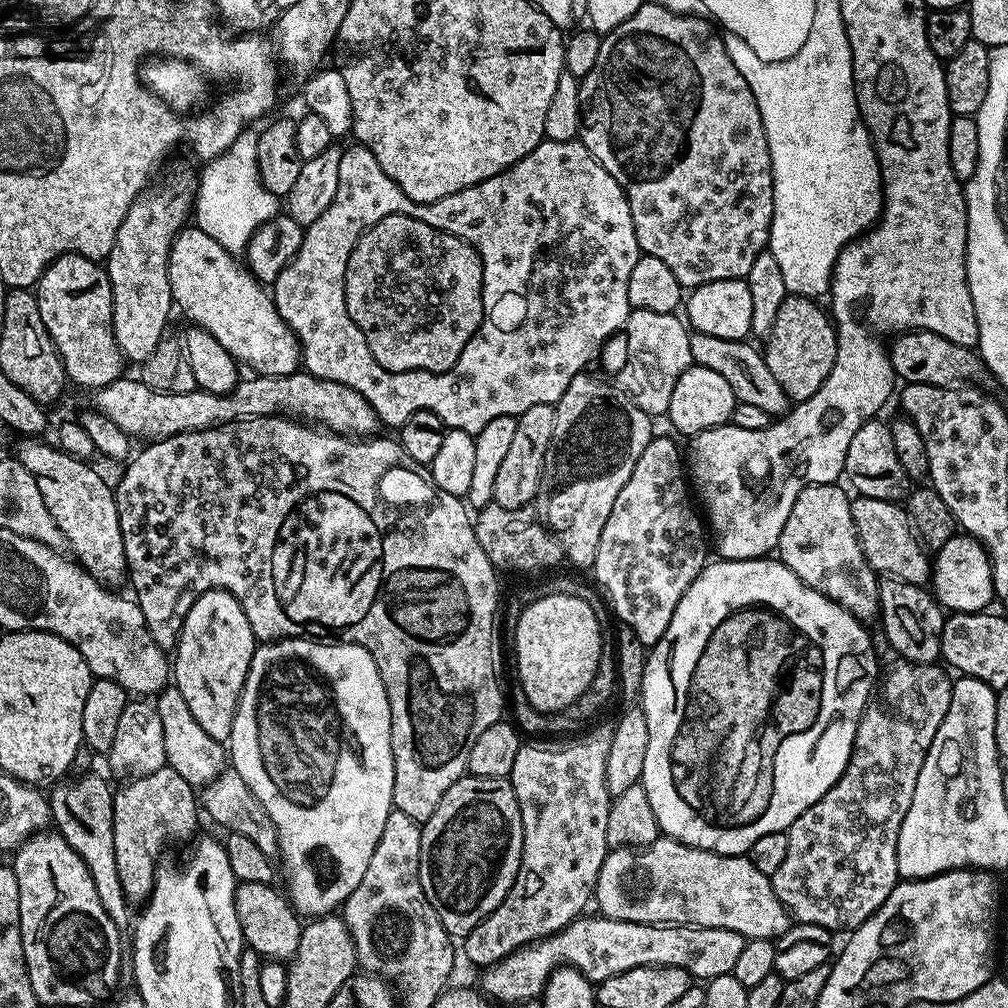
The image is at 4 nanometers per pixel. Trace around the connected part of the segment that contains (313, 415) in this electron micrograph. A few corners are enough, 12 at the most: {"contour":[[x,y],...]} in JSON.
{"contour":[[297,370],[219,396],[138,378],[95,389],[130,438],[164,440],[252,416],[372,438],[378,414],[340,382]]}

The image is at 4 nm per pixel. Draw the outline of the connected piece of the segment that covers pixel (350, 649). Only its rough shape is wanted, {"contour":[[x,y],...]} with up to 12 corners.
{"contour":[[362,646],[257,647],[230,764],[304,918],[358,890],[394,809]]}

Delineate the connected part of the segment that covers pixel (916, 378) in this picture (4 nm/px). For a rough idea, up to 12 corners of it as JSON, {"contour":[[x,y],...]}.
{"contour":[[909,330],[890,344],[904,384],[951,388],[988,371],[979,353]]}

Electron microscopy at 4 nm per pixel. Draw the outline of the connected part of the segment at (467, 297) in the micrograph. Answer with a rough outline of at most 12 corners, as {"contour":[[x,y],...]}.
{"contour":[[368,228],[347,313],[390,373],[449,372],[484,320],[469,242]]}

